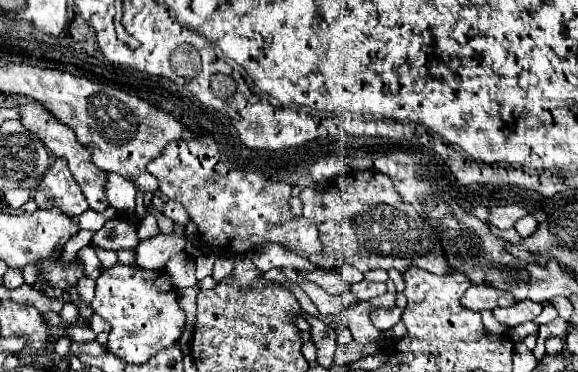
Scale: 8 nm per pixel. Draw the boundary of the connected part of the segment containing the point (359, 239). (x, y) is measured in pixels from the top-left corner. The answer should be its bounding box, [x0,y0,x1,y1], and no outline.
[300,169,454,275]

